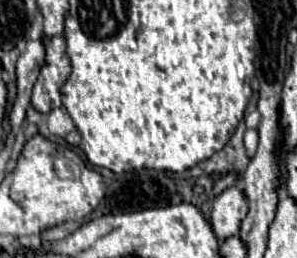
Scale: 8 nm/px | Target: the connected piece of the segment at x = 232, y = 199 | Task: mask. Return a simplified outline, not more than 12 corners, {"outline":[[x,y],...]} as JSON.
{"outline":[[237,186],[215,196],[211,224],[221,242],[249,210]]}

